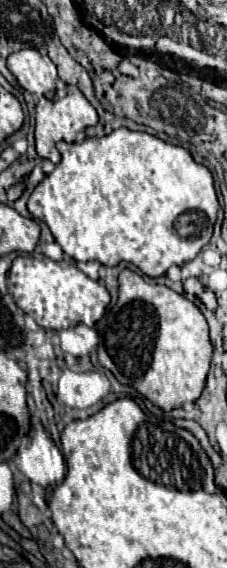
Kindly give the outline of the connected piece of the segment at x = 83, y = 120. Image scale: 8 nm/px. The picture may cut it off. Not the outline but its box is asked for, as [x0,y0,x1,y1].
[35,89,99,163]

